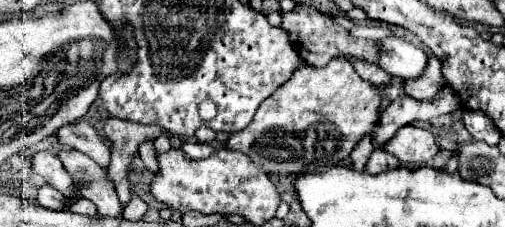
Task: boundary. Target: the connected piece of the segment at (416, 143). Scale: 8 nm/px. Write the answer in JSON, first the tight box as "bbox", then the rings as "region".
{"bbox":[382,125,438,165],"region":[[[414,125],[402,127],[382,149],[392,153],[400,161],[400,165],[424,163],[438,153],[434,133]]]}

